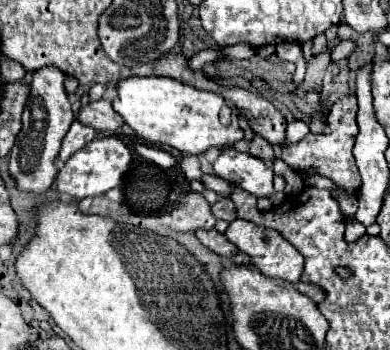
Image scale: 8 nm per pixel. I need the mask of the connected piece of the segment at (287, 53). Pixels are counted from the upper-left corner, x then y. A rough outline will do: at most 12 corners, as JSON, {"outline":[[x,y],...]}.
{"outline":[[281,44],[275,54],[297,66],[295,86],[303,82],[307,62],[299,44]]}

